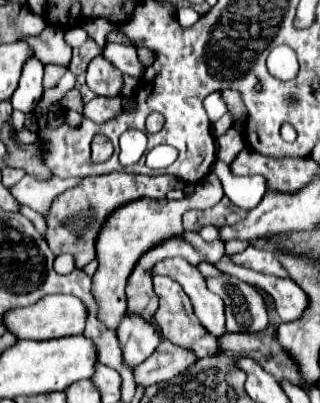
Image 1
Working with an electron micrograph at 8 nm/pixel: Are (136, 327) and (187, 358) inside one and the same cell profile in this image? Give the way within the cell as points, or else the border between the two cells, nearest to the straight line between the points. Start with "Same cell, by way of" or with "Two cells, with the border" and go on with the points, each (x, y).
Two cells, with the border (133, 369), (142, 364), (146, 358), (149, 358), (154, 353), (154, 350), (163, 342), (163, 339)

